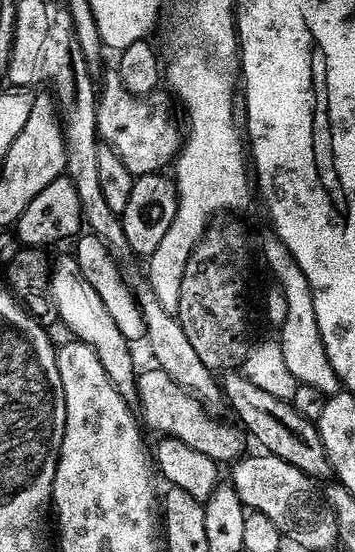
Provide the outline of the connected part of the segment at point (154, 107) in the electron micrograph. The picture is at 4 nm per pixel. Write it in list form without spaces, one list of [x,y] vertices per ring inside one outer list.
[[[110,67],[103,75],[102,85],[100,81],[100,88],[96,93],[99,142],[120,155],[120,163],[128,167],[133,177],[161,173],[177,158],[184,140],[179,118],[178,121],[174,118],[174,109],[176,113],[176,105],[169,92],[155,91],[147,93],[145,97],[138,97],[135,93],[128,92],[124,83],[120,83],[117,68]]]

